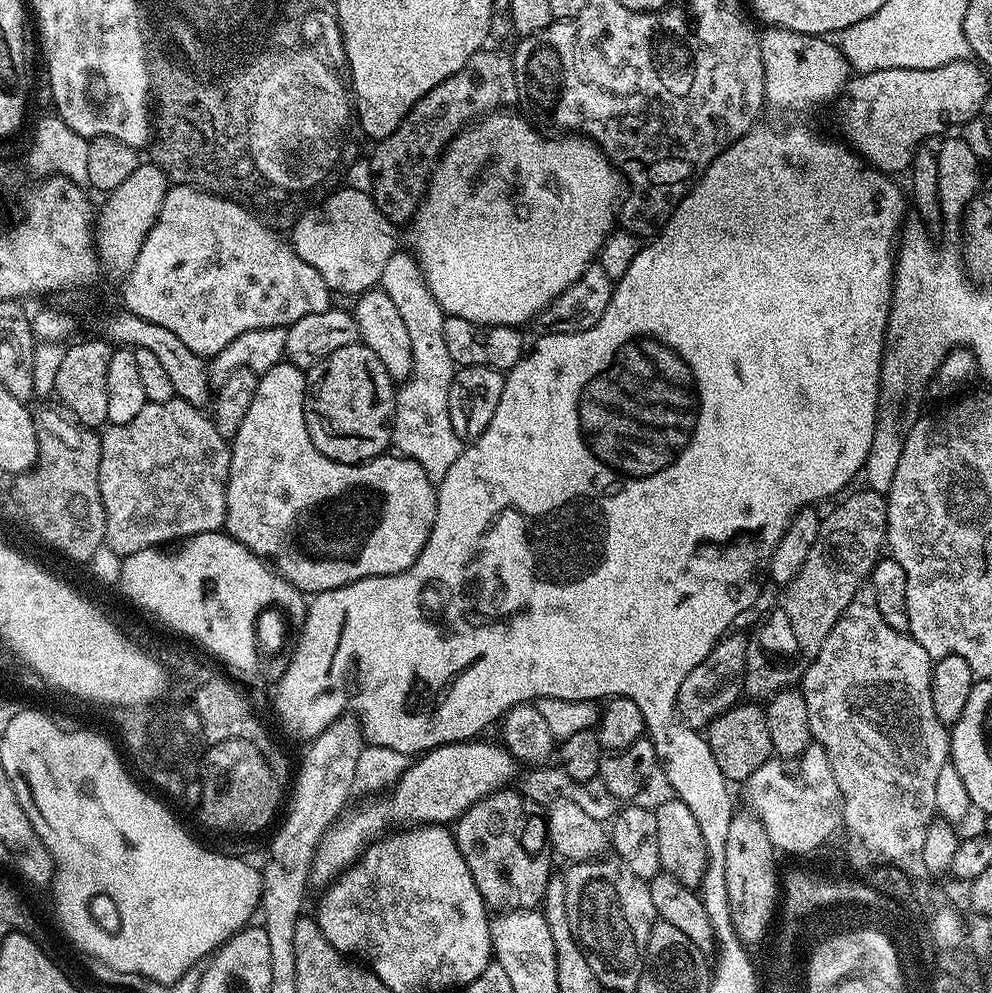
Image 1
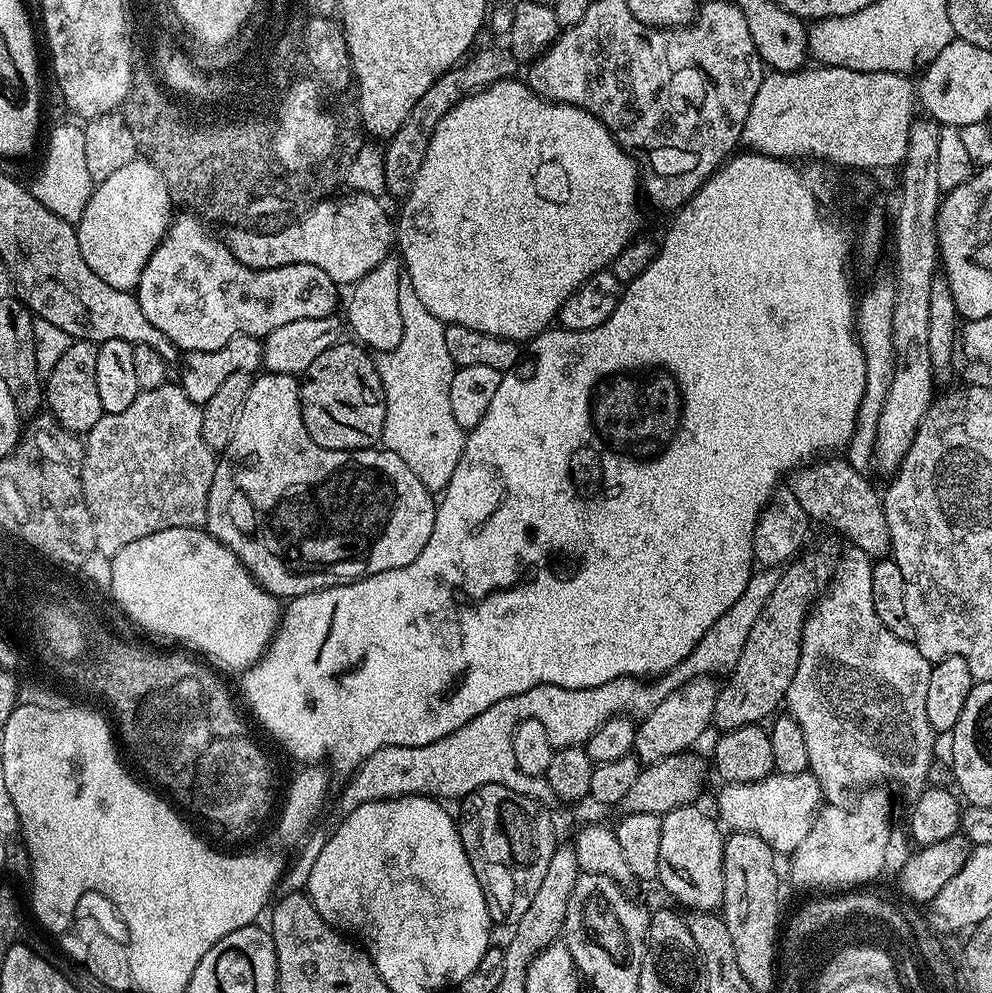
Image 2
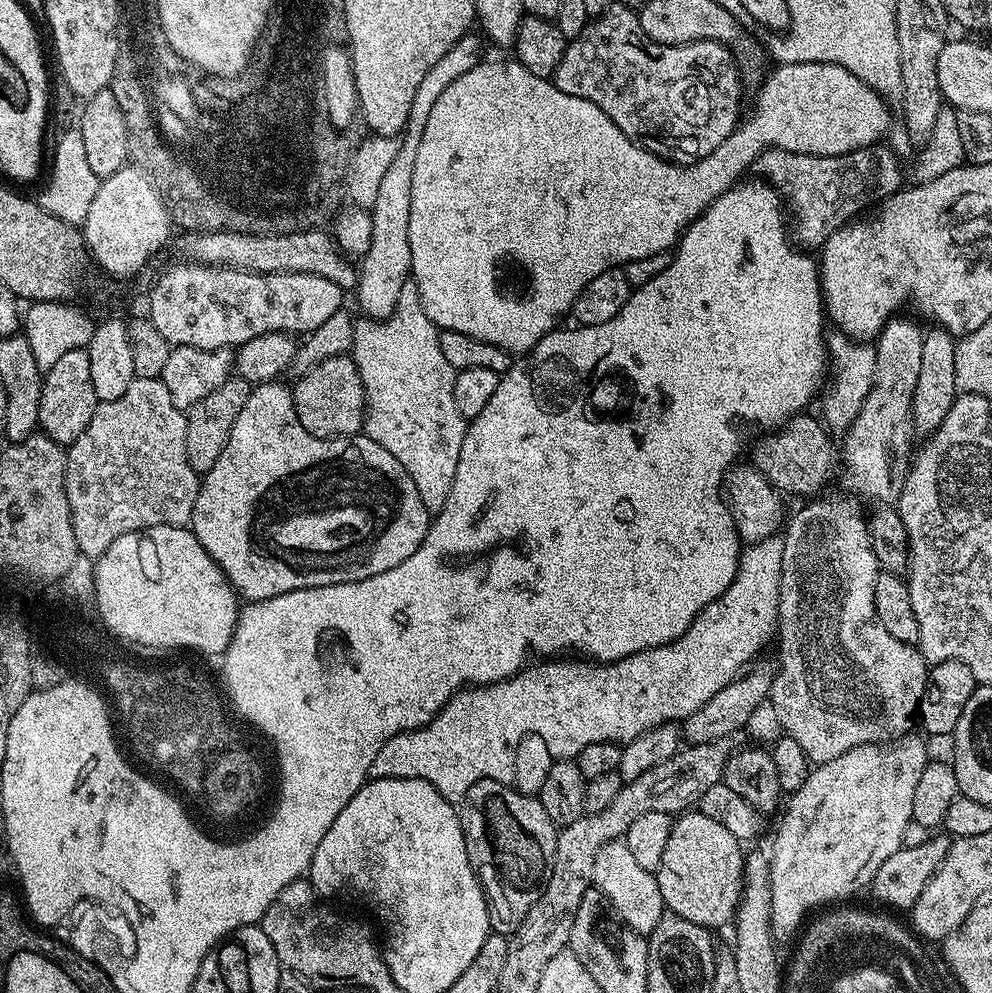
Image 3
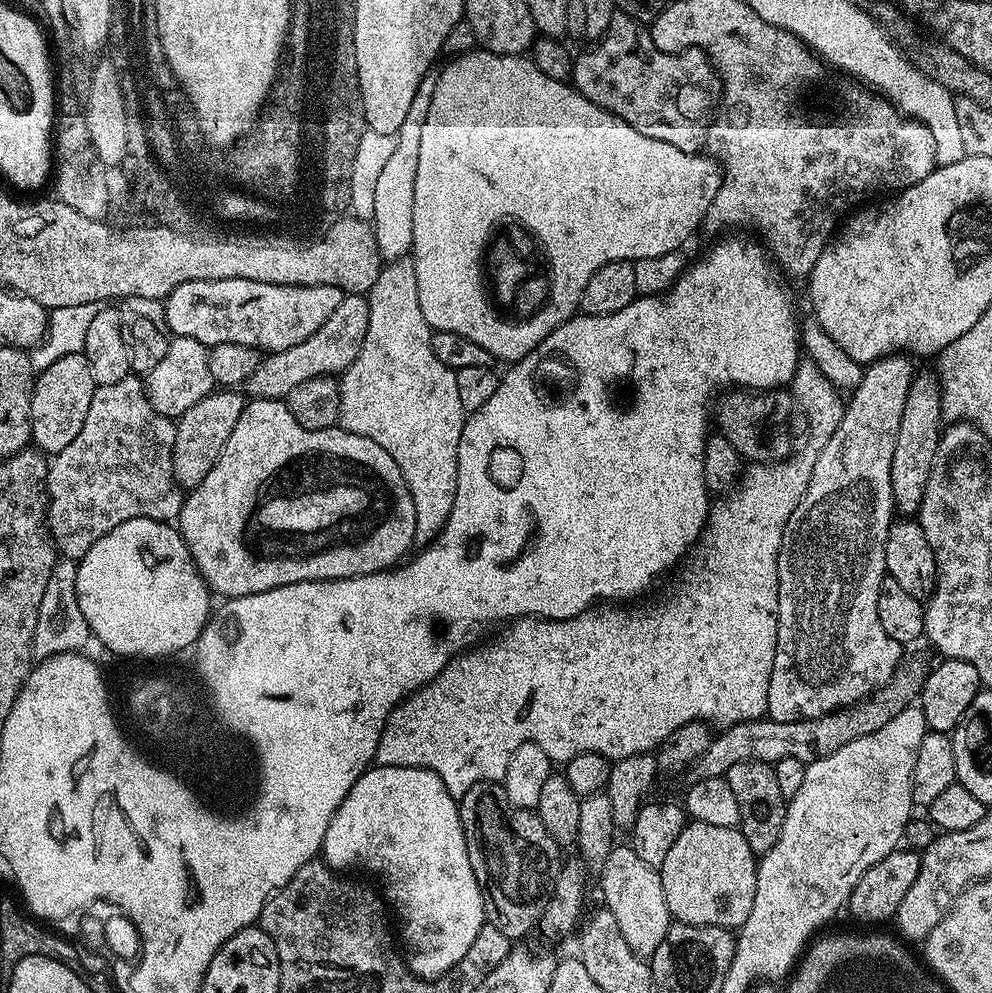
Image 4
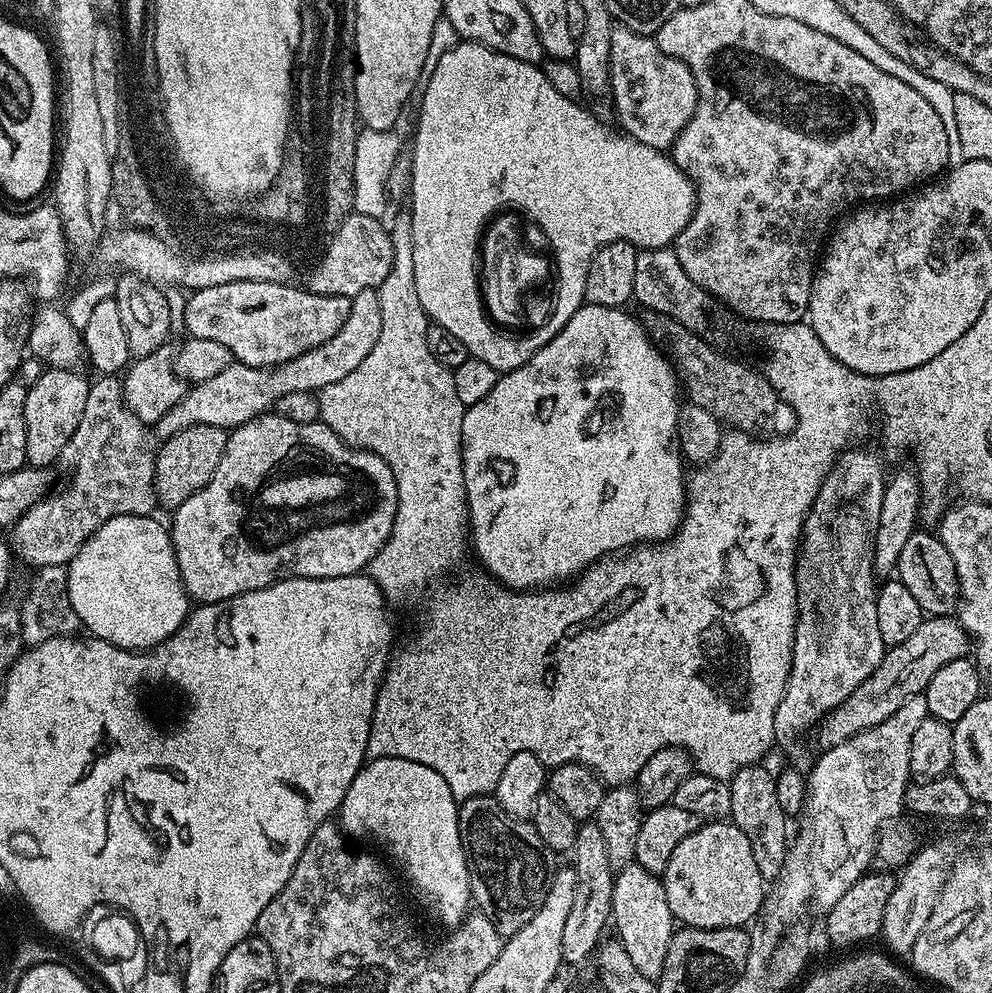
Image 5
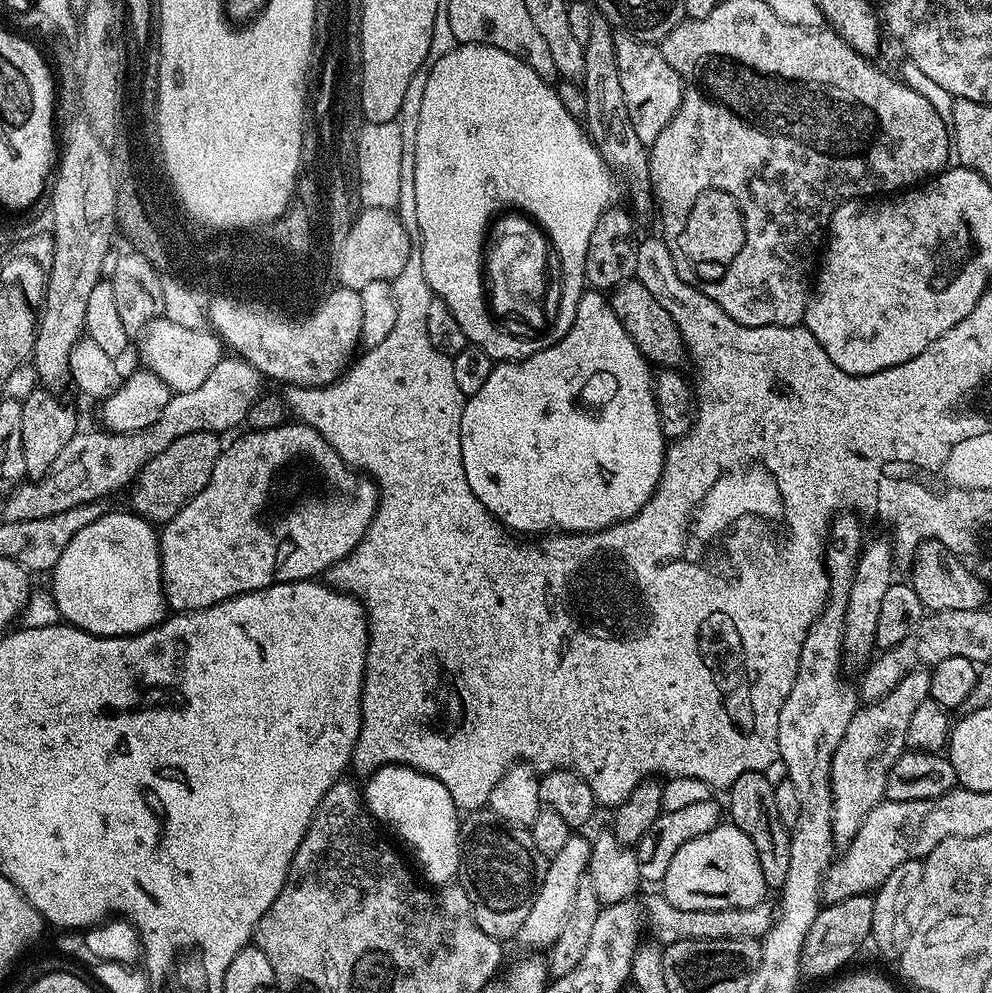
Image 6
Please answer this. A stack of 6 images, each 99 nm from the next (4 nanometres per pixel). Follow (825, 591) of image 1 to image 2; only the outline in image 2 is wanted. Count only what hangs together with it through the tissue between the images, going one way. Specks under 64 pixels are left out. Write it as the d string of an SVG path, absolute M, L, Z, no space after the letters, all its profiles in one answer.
M807 552L797 555L780 572L778 582L774 586L774 594L770 594L766 606L758 614L758 622L754 622L754 626L750 626L750 638L746 642L738 662L730 669L730 675L727 677L727 679L729 678L728 685L720 688L720 694L716 699L712 719L715 727L720 727L720 730L741 728L747 724L760 724L764 722L764 719L767 721L777 711L775 708L779 704L781 707L785 703L790 690L790 682L794 682L794 672L798 670L804 622L808 618L814 601L827 589L834 575L834 560L823 556L820 552Z

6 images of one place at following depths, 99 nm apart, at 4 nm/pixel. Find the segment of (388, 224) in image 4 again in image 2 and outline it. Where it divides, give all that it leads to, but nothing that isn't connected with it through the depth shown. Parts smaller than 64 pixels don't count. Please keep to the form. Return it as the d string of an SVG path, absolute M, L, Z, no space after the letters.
M391 254L384 260L378 262L376 266L361 280L351 285L352 301L348 304L348 320L346 316L346 324L352 327L352 332L357 341L364 348L371 350L373 353L393 352L398 346L398 342L402 342L402 314L398 306L398 286L402 279L402 260L399 255Z

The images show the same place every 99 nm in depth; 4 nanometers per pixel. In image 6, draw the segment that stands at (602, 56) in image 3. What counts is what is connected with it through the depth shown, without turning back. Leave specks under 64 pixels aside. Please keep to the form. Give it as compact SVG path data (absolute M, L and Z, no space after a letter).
M614 31L614 54L618 54L618 78L622 82L630 122L634 122L634 134L638 134L638 142L651 146L680 108L684 89L682 82L674 66L662 58L655 43L635 40L629 32Z

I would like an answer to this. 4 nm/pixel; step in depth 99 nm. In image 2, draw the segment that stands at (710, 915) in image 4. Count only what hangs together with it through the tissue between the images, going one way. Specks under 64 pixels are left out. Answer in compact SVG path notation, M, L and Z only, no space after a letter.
M687 804L660 817L662 843L658 850L658 884L661 884L684 910L715 912L724 903L726 836L721 825L711 815L709 816L700 809L700 806Z

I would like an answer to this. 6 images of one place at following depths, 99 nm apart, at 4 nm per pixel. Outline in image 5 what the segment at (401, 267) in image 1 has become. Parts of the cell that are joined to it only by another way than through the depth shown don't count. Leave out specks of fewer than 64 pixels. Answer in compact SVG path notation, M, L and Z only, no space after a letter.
M410 274L387 276L380 283L378 300L382 302L382 334L378 334L378 342L374 342L374 350L370 350L370 354L366 354L366 358L362 358L362 366L358 366L358 370L346 374L346 378L342 378L342 382L334 382L330 386L320 389L318 393L319 419L330 430L334 430L334 434L338 434L338 438L345 440L351 448L364 448L368 452L378 454L378 458L382 458L382 462L386 462L386 466L390 466L398 486L398 510L394 520L394 530L392 537L385 542L384 548L378 550L378 554L372 559L366 572L382 590L385 600L393 605L416 604L423 598L424 588L430 587L435 580L442 579L463 558L464 548L466 552L466 537L470 532L468 491L464 481L464 463L460 453L462 418L466 406L462 402L458 402L458 394L454 391L454 378L450 369L442 366L442 362L438 362L438 358L434 358L434 354L430 354L430 346L426 346L426 330L430 321L428 315L422 310L422 302L418 302L418 290L414 287L414 278Z

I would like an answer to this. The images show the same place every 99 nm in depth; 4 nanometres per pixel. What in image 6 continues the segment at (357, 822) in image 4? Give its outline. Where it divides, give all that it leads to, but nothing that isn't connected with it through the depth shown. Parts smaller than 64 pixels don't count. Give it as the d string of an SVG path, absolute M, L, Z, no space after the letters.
M383 764L375 772L367 777L368 780L362 784L362 795L364 806L368 810L368 815L372 817L377 825L389 828L406 847L412 851L412 856L416 859L415 867L420 867L419 875L429 880L427 883L432 886L448 886L457 879L460 871L460 822L461 813L456 807L454 798L450 798L450 790L425 772L414 770L405 764Z

